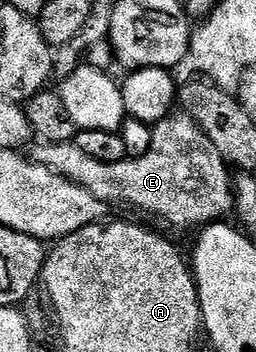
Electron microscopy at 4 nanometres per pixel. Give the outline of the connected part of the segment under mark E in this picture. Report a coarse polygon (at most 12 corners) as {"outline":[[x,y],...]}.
{"outline":[[190,116],[119,162],[31,156],[107,206],[197,230],[234,211],[231,168]]}

